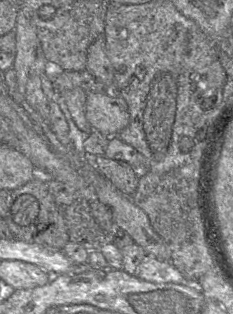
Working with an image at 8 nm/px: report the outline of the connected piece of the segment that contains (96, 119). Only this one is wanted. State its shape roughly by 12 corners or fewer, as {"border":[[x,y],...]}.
{"border":[[111,88],[87,93],[93,130],[118,136],[130,119],[126,101]]}

